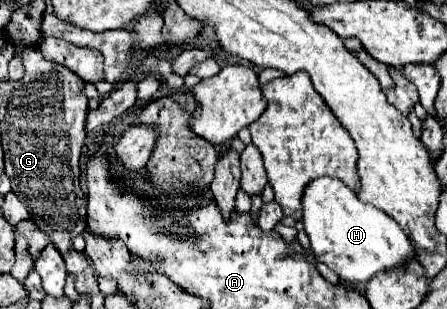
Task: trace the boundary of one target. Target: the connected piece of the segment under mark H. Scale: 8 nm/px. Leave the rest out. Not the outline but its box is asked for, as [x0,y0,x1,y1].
[304,177,416,283]

